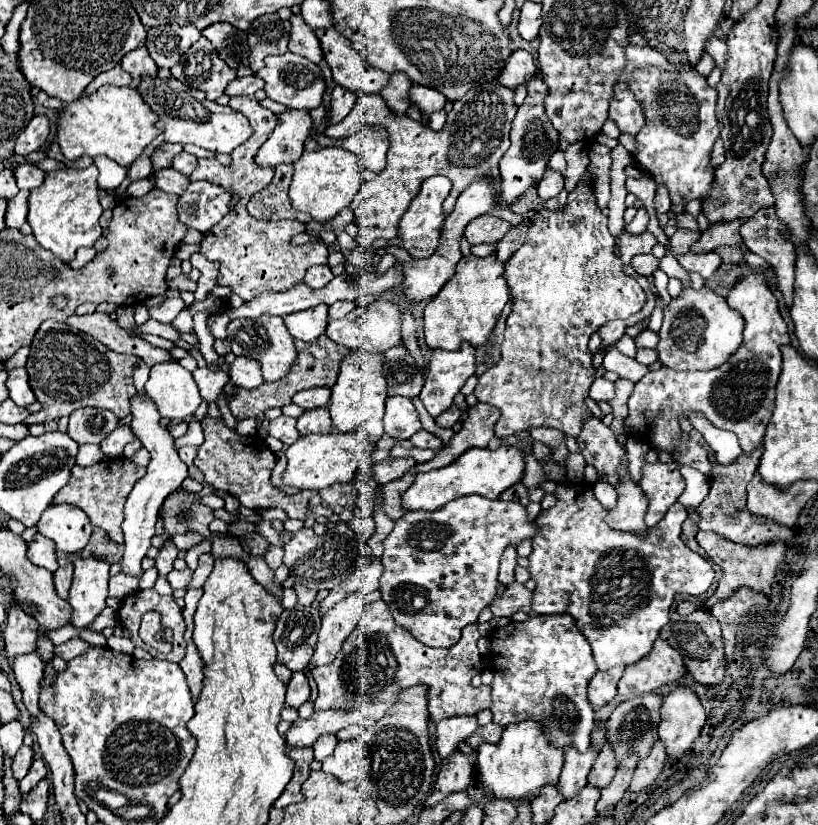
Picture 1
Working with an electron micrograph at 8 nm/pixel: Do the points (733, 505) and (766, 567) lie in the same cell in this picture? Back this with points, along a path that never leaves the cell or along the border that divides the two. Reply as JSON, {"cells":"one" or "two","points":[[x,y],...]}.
{"cells":"two","points":[[699,531],[714,531],[724,536],[724,538],[730,539],[732,542],[748,546],[759,546],[764,542],[775,539],[785,541]]}

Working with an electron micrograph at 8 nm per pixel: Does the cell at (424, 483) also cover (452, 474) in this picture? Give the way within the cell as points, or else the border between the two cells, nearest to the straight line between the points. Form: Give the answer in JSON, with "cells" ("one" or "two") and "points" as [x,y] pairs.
{"cells":"one","points":[[438,480]]}

